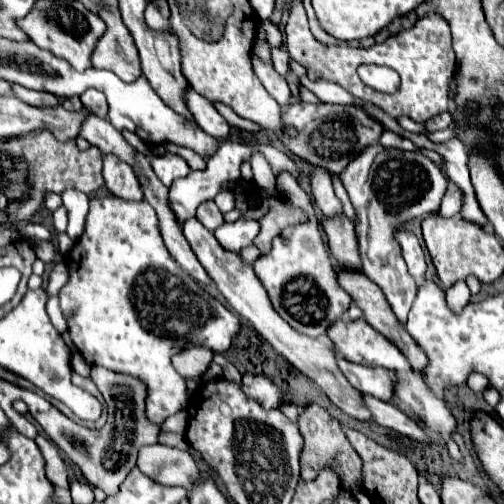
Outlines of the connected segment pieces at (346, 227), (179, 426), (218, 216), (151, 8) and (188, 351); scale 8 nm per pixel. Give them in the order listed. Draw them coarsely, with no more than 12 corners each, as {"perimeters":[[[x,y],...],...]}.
{"perimeters":[[[324,218],[330,254],[336,266],[362,272],[352,222]],[[176,412],[160,426],[162,432],[186,432],[188,414]],[[214,202],[200,204],[198,218],[210,232],[224,224]],[[152,2],[144,10],[144,20],[157,32],[169,31],[168,18]],[[188,346],[172,358],[186,380],[200,380],[212,362],[212,350]]]}

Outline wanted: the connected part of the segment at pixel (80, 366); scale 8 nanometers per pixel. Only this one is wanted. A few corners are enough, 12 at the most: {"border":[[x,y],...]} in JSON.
{"border":[[78,351],[72,354],[72,368],[89,377],[91,366]]}

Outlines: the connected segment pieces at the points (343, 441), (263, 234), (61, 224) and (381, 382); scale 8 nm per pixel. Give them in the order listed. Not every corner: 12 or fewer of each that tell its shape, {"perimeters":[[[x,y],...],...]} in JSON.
{"perimeters":[[[318,404],[300,414],[302,478],[322,468],[350,494],[362,490],[362,462],[340,422]],[[270,198],[270,212],[260,218],[254,244],[268,252],[282,228],[304,222],[306,214]],[[61,206],[53,215],[53,225],[65,232],[68,224],[66,209]],[[336,356],[340,372],[362,394],[392,402],[396,374]]]}

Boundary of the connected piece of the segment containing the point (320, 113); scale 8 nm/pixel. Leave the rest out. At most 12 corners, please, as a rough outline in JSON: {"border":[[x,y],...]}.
{"border":[[292,102],[298,158],[340,174],[382,126],[358,106]]}

